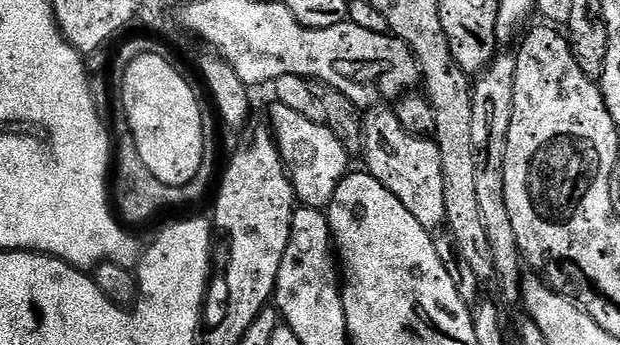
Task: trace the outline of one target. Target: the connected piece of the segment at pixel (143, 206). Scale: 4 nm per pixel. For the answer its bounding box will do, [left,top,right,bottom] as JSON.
[111,136,213,223]

